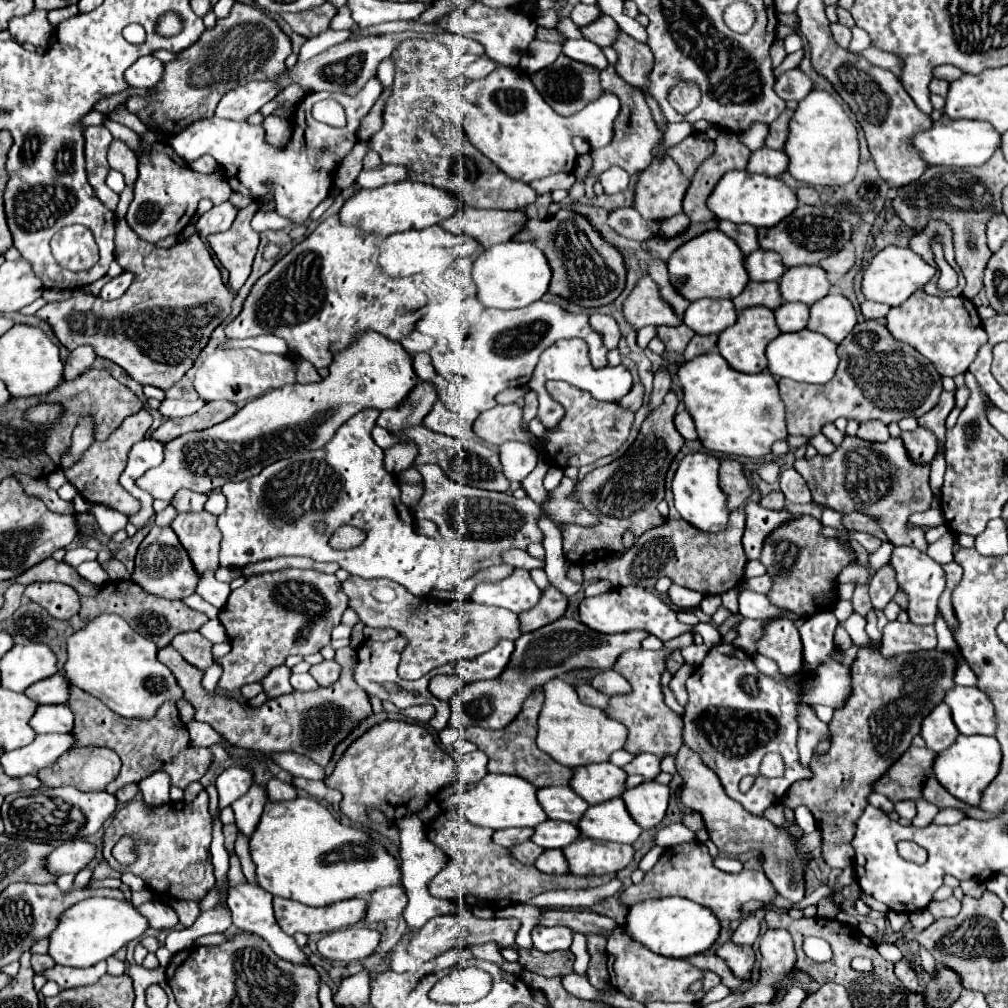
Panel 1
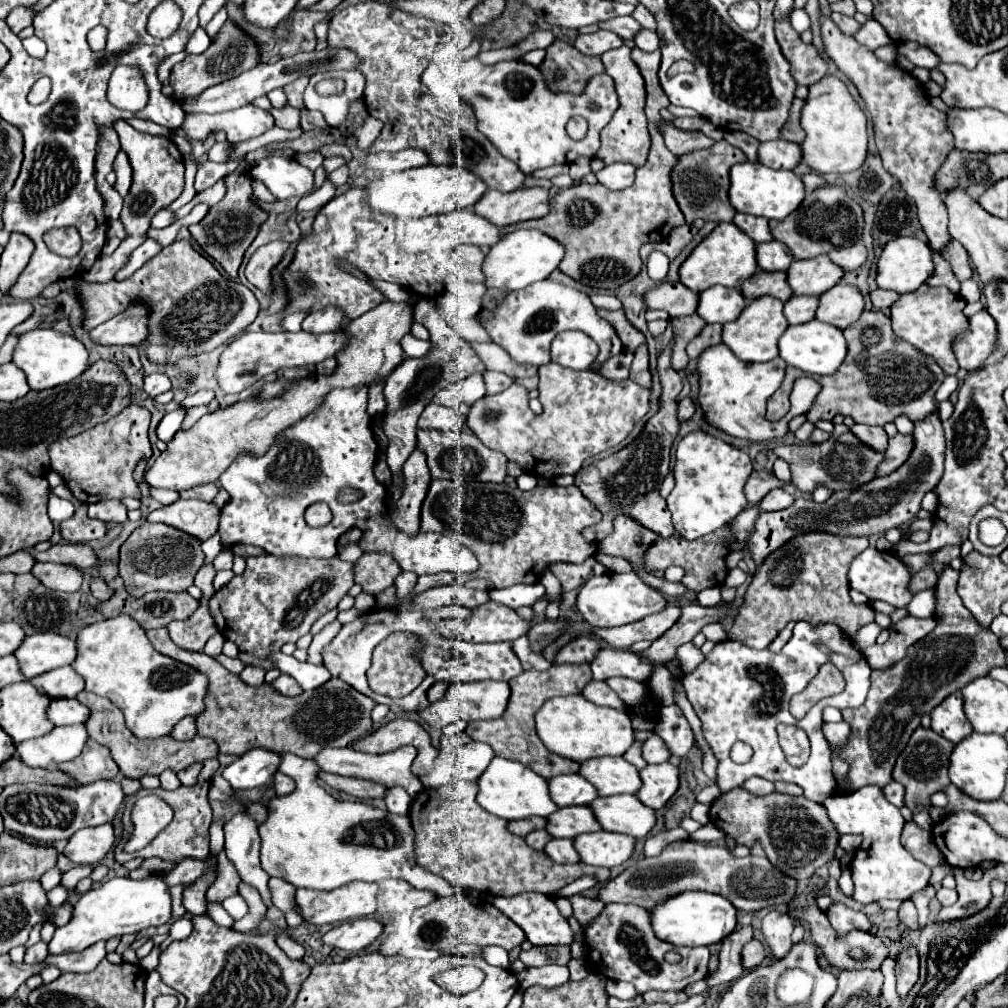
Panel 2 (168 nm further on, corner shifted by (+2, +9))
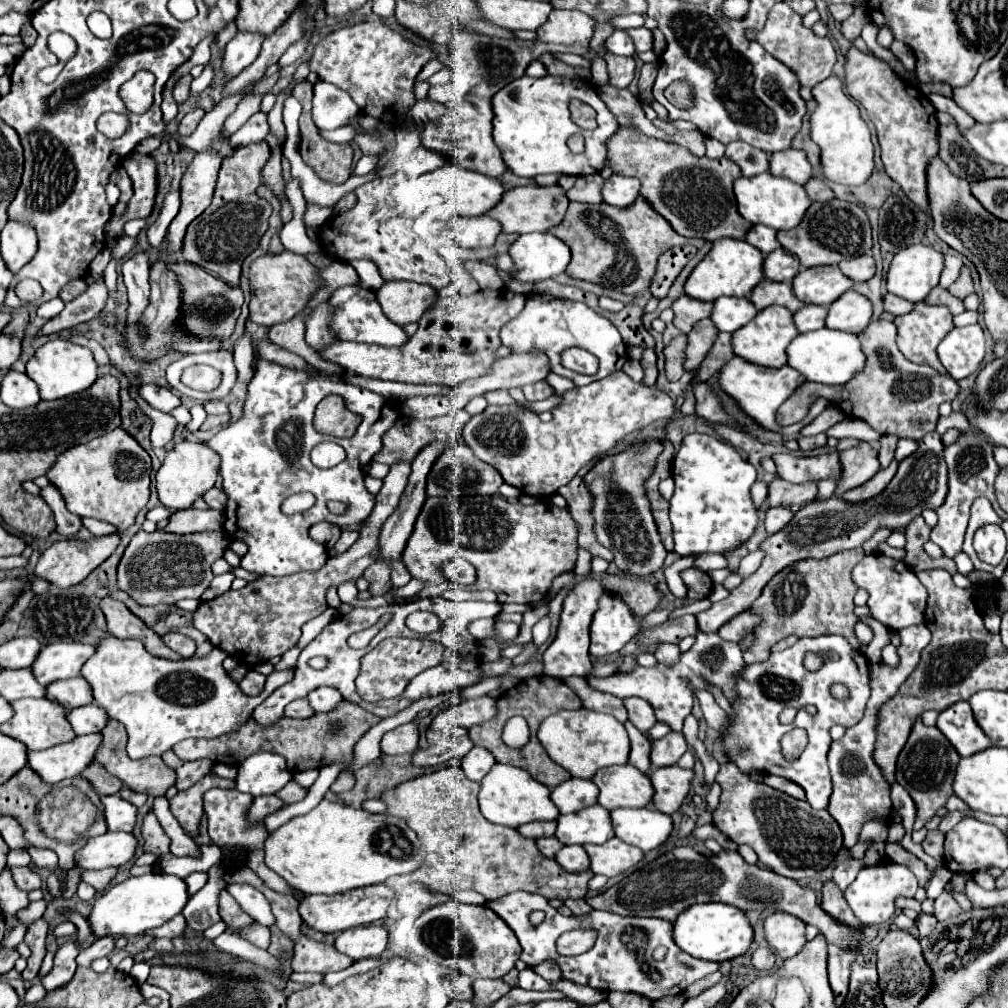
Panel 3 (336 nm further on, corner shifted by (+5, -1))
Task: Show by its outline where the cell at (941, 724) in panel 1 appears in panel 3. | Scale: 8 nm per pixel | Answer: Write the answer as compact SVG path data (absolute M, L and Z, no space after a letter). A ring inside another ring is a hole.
M958 701L946 711L942 711L936 727L946 735L946 739L952 743L952 747L958 751L960 757L974 755L992 745L990 739L982 733L982 729L974 721L968 701Z

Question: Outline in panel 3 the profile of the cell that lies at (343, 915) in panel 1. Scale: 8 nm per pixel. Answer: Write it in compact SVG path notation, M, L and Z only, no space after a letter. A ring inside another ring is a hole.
M370 885L370 887L352 889L338 895L306 895L300 901L298 911L310 929L320 933L338 933L338 931L358 927L358 925L368 925L386 917L386 909L392 899L394 899L394 891L390 887Z

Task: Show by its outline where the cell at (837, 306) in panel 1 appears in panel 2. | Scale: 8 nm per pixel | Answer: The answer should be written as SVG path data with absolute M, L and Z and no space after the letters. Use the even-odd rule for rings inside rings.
M837 283L833 289L819 297L817 319L837 325L839 329L855 323L865 309L865 299L855 285Z

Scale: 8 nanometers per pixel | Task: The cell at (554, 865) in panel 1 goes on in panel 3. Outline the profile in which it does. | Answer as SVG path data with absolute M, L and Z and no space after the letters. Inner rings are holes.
M574 845L562 847L554 859L558 861L558 865L564 871L570 871L570 873L580 873L590 867L590 859L588 859L584 847L574 847Z

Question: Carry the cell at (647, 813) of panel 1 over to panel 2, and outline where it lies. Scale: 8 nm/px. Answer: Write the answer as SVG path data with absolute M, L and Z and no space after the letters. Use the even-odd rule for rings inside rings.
M671 763L647 765L641 769L643 787L637 793L637 799L651 809L661 809L679 789L679 767Z

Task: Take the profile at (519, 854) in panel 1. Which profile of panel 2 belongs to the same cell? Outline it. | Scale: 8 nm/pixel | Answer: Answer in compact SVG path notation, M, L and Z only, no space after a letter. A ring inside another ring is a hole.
M539 829L539 831L533 831L533 833L529 833L527 837L527 843L533 847L533 849L537 849L537 851L543 851L545 849L545 845L553 839L545 829Z

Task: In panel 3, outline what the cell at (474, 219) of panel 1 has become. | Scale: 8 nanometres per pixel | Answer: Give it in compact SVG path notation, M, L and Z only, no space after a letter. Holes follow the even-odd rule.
M560 185L550 187L516 187L502 195L498 205L494 205L486 215L500 221L504 233L534 233L534 231L548 231L556 227L566 213L568 197Z

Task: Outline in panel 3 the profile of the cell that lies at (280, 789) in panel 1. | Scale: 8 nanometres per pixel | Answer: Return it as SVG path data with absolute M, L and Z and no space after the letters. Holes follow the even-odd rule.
M290 781L286 783L286 787L282 787L282 791L278 791L278 797L290 805L290 803L296 803L296 801L302 801L306 797L306 789L302 789L298 783Z

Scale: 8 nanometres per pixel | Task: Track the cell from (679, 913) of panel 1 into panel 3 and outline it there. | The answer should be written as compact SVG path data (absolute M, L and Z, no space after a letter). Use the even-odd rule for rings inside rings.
M702 903L692 905L674 921L674 943L688 955L706 961L728 961L750 949L752 927L744 911L730 907L726 903Z

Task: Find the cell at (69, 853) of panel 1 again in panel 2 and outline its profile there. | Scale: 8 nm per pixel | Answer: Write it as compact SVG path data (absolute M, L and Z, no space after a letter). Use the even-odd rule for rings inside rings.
M111 823L79 829L65 847L65 857L79 865L95 865L113 849L115 829Z

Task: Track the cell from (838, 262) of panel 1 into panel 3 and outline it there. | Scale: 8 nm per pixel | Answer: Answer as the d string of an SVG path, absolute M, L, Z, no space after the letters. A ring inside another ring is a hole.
M862 255L862 257L854 257L854 259L846 259L840 265L840 271L850 277L852 281L868 281L876 267L874 267L874 259L870 255Z

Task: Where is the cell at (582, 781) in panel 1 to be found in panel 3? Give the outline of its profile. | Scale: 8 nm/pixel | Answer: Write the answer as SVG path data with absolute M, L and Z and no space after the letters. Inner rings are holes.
M612 765L600 769L592 781L598 785L598 803L602 807L646 807L652 801L652 783L648 775L632 765Z

